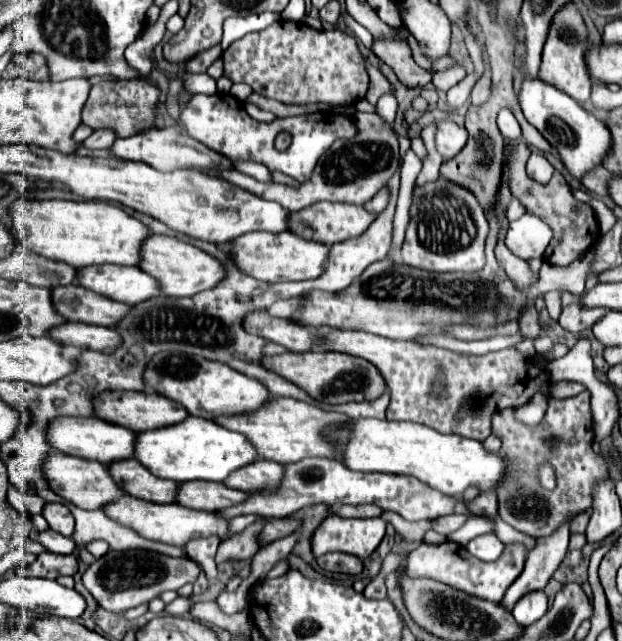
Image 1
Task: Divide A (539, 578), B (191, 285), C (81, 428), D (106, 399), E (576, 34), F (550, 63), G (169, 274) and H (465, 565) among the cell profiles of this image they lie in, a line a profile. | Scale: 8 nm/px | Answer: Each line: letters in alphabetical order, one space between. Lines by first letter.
A
B G
C
D
E F
H

